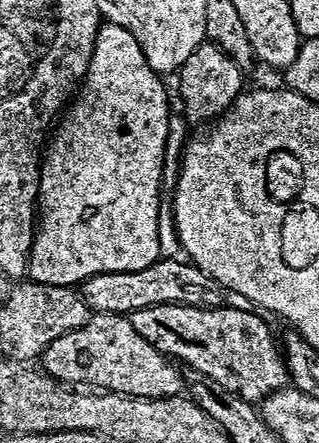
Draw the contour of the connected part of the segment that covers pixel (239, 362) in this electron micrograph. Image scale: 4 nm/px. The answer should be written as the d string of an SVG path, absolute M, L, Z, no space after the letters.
M161 304L131 312L128 319L136 326L136 334L152 342L167 358L191 364L193 371L220 382L220 386L240 398L261 402L282 391L291 378L279 337L274 337L257 311L249 311L229 306L187 308L185 304Z

